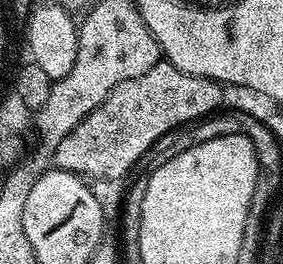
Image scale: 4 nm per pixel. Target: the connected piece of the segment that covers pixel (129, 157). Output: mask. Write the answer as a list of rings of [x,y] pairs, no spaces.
[[[159,60],[147,75],[139,75],[139,79],[127,79],[127,83],[119,83],[87,119],[83,119],[59,143],[53,151],[52,164],[56,168],[74,173],[82,179],[94,177],[97,181],[117,181],[128,174],[144,153],[161,137],[171,130],[181,126],[188,126],[198,119],[204,119],[216,114],[222,108],[221,92],[223,86],[219,81],[212,81],[206,77],[192,77],[179,71],[167,60]]]

